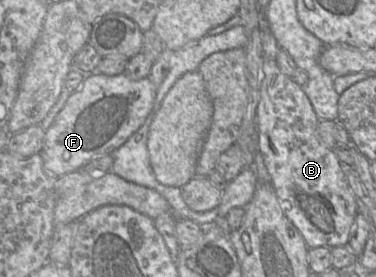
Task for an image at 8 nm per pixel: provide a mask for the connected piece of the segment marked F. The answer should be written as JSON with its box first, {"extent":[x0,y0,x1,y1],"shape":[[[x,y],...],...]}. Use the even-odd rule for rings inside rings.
{"extent":[41,72,158,177],"shape":[[[94,72],[86,75],[79,89],[70,95],[52,125],[45,132],[41,151],[44,168],[55,177],[60,177],[83,169],[96,156],[111,154],[144,123],[153,108],[157,90],[158,88],[155,88],[148,77],[135,81],[131,80],[125,73],[108,76]]]}

